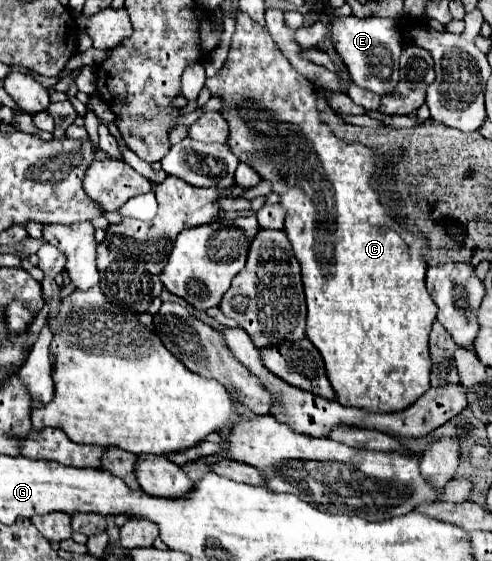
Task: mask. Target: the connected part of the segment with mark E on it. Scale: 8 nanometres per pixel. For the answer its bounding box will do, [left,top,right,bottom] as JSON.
[329,17,403,95]

